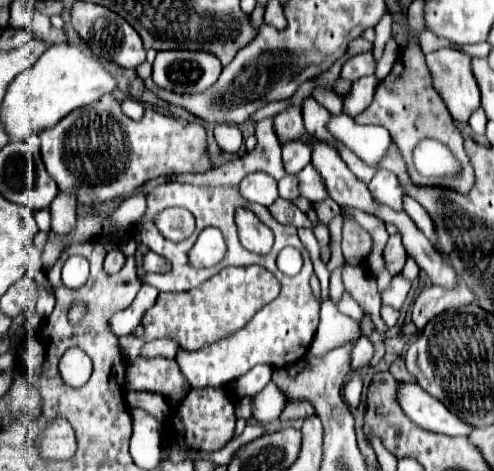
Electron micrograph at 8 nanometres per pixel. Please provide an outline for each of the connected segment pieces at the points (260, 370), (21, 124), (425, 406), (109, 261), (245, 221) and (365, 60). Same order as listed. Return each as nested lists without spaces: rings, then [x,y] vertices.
[[[254,366],[248,374],[240,376],[234,382],[233,395],[236,398],[243,398],[244,396],[253,396],[260,392],[268,382],[272,380],[272,366]]]
[[[54,44],[50,46],[34,66],[18,74],[4,96],[2,102],[2,122],[8,136],[26,138],[34,132],[42,132],[58,124],[66,114],[76,108],[90,106],[102,98],[102,94],[112,94],[116,90],[116,76],[104,66],[86,44]]]
[[[400,382],[398,402],[404,414],[424,430],[446,436],[468,436],[474,430],[474,426],[462,422],[462,418],[426,394],[416,382]]]
[[[120,250],[108,252],[108,254],[106,254],[106,260],[104,260],[104,270],[106,270],[106,274],[116,274],[116,272],[120,272],[122,266],[124,266],[124,262],[126,262],[126,256],[124,256]]]
[[[246,208],[238,210],[236,226],[239,240],[246,246],[246,250],[266,254],[272,248],[274,243],[272,231],[250,210]]]
[[[372,52],[356,54],[356,56],[352,56],[352,58],[342,66],[340,78],[342,78],[342,80],[348,80],[348,82],[356,82],[356,80],[362,78],[362,76],[374,74],[374,68],[376,68],[376,62],[374,62],[374,58],[372,58]]]

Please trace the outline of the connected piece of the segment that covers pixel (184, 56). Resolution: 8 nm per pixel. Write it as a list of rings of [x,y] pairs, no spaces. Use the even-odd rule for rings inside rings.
[[[158,52],[152,68],[154,84],[174,94],[206,92],[222,72],[220,60],[204,52]],[[184,62],[196,64],[198,70],[188,70]]]

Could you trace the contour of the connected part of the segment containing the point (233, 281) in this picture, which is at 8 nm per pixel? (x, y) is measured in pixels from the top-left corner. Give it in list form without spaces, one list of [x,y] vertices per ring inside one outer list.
[[[262,266],[224,268],[200,288],[190,292],[160,292],[156,304],[146,312],[142,326],[136,330],[144,340],[174,338],[186,350],[202,350],[230,334],[236,334],[250,318],[280,292],[280,284],[272,272]]]

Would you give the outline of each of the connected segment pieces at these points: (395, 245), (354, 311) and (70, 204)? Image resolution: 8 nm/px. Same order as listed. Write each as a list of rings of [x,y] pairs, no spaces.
[[[400,234],[388,238],[388,244],[384,246],[382,258],[384,258],[384,262],[388,264],[388,272],[390,272],[392,276],[396,276],[396,274],[402,272],[408,254],[406,254],[406,248],[404,248],[404,244],[402,244],[402,240],[400,240]]]
[[[342,294],[342,300],[336,304],[338,306],[338,310],[342,312],[342,314],[346,314],[346,316],[350,316],[350,318],[354,318],[356,322],[360,322],[360,318],[362,318],[362,308],[358,306],[358,302],[354,302],[354,298],[350,298],[350,294]]]
[[[60,192],[56,196],[56,200],[50,204],[52,230],[56,230],[58,234],[66,234],[70,230],[70,226],[74,226],[74,222],[76,222],[76,210],[78,210],[76,196],[68,194],[68,192]]]

